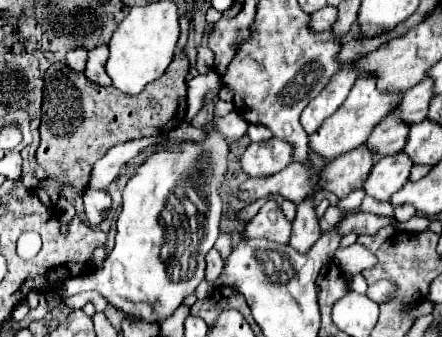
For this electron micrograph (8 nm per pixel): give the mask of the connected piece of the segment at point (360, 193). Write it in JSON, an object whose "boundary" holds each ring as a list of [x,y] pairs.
{"boundary":[[[356,190],[356,192],[348,194],[344,200],[338,200],[338,208],[352,212],[362,204],[362,200],[364,200],[364,190]]]}

